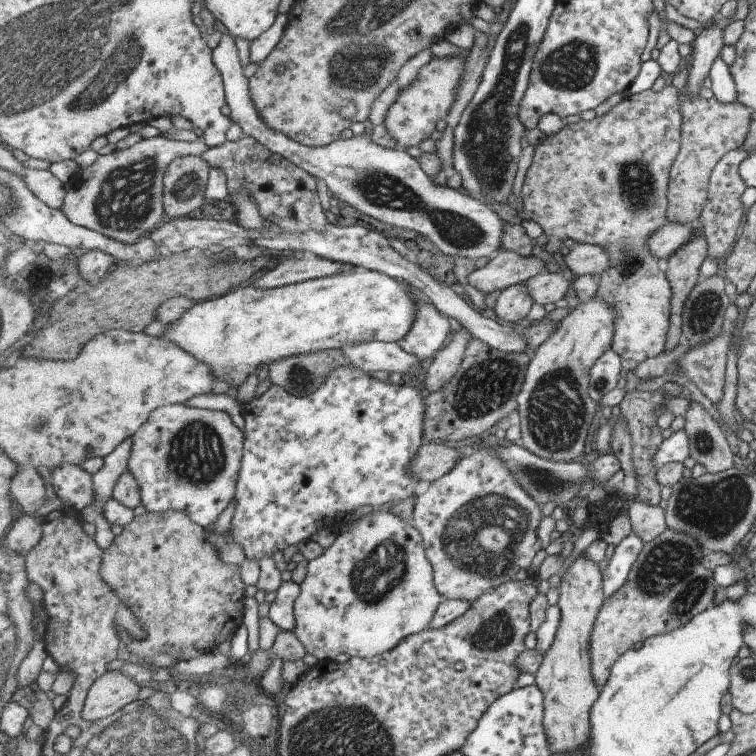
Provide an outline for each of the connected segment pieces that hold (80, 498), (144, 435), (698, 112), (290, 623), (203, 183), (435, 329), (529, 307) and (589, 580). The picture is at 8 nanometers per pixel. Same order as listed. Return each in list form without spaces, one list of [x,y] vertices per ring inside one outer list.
[[[62,464],[53,471],[53,486],[64,505],[74,506],[82,511],[85,497],[94,491],[94,474],[82,466]]]
[[[172,404],[158,408],[149,423],[133,437],[131,471],[141,482],[143,505],[149,512],[186,512],[206,529],[220,520],[228,506],[237,499],[246,448],[244,432],[228,412],[204,409],[188,404]]]
[[[688,84],[680,89],[680,116],[682,120],[681,146],[678,157],[671,167],[670,184],[668,184],[668,192],[666,192],[666,200],[668,208],[666,208],[666,216],[669,222],[676,224],[694,224],[700,217],[704,204],[708,199],[709,182],[713,169],[718,165],[726,154],[735,151],[745,141],[751,126],[752,112],[740,104],[738,100],[729,104],[722,104],[716,98],[702,98],[700,96],[688,96]]]
[[[290,581],[276,594],[270,609],[270,618],[283,631],[296,631],[297,601],[301,599],[302,592],[302,585]]]
[[[184,154],[170,164],[165,179],[165,208],[169,218],[186,218],[204,206],[211,168],[202,155]]]
[[[402,280],[402,284],[406,284],[414,296],[422,298],[422,310],[418,312],[418,324],[414,324],[414,330],[398,344],[408,353],[418,356],[422,362],[432,362],[445,348],[446,340],[452,337],[456,324],[412,282]]]
[[[525,281],[508,288],[498,297],[493,315],[503,322],[517,326],[518,322],[528,318],[528,314],[534,310],[534,304],[534,296]]]
[[[584,554],[568,568],[562,579],[559,601],[562,625],[537,675],[538,684],[545,690],[545,724],[553,754],[576,752],[590,744],[594,704],[601,696],[601,687],[594,677],[592,654],[594,628],[605,603],[602,566]]]

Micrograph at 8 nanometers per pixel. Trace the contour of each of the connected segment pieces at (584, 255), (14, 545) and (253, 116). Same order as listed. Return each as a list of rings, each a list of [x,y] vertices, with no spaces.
[[[578,243],[573,250],[563,253],[567,266],[578,275],[602,275],[610,266],[610,256],[604,246]]]
[[[28,513],[26,516],[20,517],[14,524],[5,545],[10,548],[10,552],[28,556],[43,540],[46,518],[35,518],[33,515],[33,513]]]
[[[230,34],[223,36],[215,48],[215,61],[224,74],[227,103],[231,108],[231,118],[236,120],[245,135],[254,136],[260,144],[292,161],[296,166],[314,174],[327,184],[330,195],[356,207],[362,213],[391,223],[403,229],[412,229],[431,239],[437,249],[454,258],[496,257],[502,248],[502,238],[508,220],[502,219],[488,204],[477,200],[460,189],[438,184],[434,177],[425,172],[418,159],[412,158],[404,148],[384,148],[372,140],[372,128],[366,136],[349,140],[336,140],[324,147],[310,147],[300,140],[274,130],[258,109],[254,101],[251,78],[244,74],[245,66],[240,60],[238,44]]]

